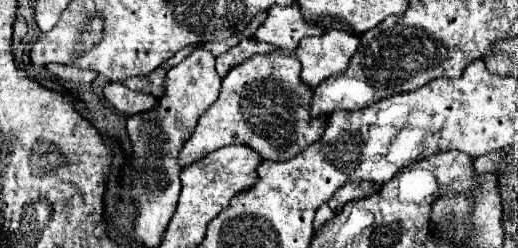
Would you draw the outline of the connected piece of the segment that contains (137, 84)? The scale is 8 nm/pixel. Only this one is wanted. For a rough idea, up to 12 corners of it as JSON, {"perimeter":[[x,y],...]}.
{"perimeter":[[194,46],[176,52],[148,76],[122,80],[126,88],[164,96],[168,70],[178,66]]}

